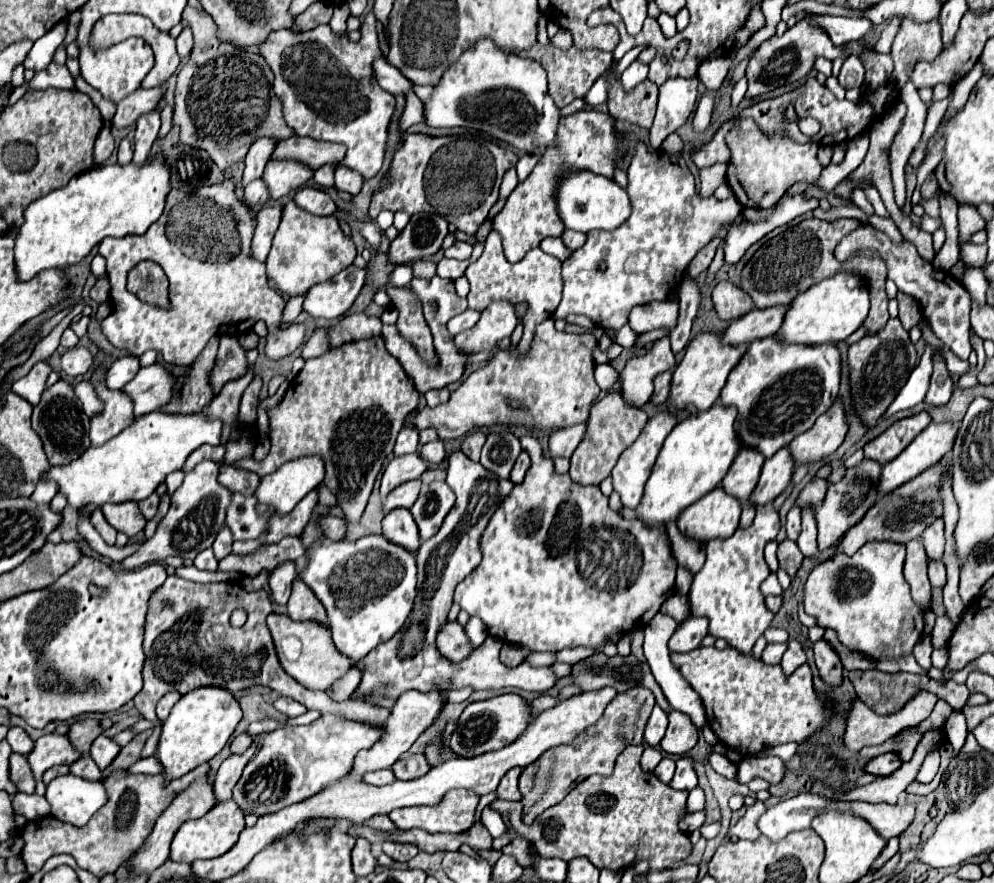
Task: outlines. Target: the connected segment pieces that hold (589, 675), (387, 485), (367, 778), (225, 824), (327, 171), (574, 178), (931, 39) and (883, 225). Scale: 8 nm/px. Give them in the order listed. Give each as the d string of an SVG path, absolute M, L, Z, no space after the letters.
M594 654L578 664L572 670L574 684L582 690L598 690L604 686L612 686L618 692L626 692L632 686L644 686L652 690L656 696L656 704L668 712L670 704L664 698L660 686L656 684L650 668L646 662L640 662L636 656L614 656L606 658L604 654Z
M420 452L404 454L398 458L392 458L392 462L386 466L384 476L382 476L382 486L380 486L380 496L384 498L392 488L420 478L428 470L428 464L420 458Z
M376 770L376 772L368 772L362 776L362 782L366 784L372 784L372 786L386 786L386 784L392 784L396 778L392 774L392 770Z
M230 798L224 802L218 802L208 814L204 814L198 820L186 822L182 828L178 828L172 848L170 848L170 858L176 862L188 862L192 864L194 860L212 860L222 854L226 854L236 842L240 832L244 830L244 812L242 808Z
M324 166L314 172L314 180L324 188L334 188L334 166Z
M576 172L572 176L564 176L564 180L560 180L560 196L556 196L556 202L566 228L580 232L616 230L630 218L632 212L626 190L622 190L614 180L608 180L606 176L596 176L592 172Z
M902 18L900 30L892 46L892 82L898 88L904 86L908 82L908 72L912 70L912 64L918 60L934 60L940 54L940 48L942 36L938 20L916 22L912 18Z
M870 216L868 222L874 226L874 228L880 228L882 232L886 232L888 236L892 236L892 240L900 240L900 232L896 228L896 224L890 220L890 218L878 218L878 216Z

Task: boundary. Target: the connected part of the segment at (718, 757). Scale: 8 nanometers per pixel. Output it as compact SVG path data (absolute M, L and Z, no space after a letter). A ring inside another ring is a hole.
M712 752L710 754L710 764L718 774L722 774L726 778L734 778L734 774L736 774L736 764L732 764L724 754Z

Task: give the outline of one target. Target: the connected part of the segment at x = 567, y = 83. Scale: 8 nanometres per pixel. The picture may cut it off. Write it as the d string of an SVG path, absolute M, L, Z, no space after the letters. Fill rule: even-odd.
M538 44L534 48L522 52L522 56L538 60L544 66L544 70L548 72L548 90L550 90L550 96L554 98L558 108L564 108L572 100L582 98L592 88L592 84L600 78L600 74L608 66L612 66L612 62L614 62L612 54L608 54L604 50L580 50L576 46L570 46L568 50L562 50L562 48L556 48L552 44L548 44L548 46ZM534 48L538 48L538 50L534 50Z

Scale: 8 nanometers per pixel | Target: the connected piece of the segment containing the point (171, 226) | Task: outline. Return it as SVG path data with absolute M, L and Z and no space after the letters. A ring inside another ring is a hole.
M224 180L216 186L202 186L194 192L170 190L164 214L158 222L154 222L146 234L142 236L126 236L126 238L104 238L98 254L106 258L106 274L110 280L110 304L112 312L106 320L102 320L102 334L114 348L128 350L134 356L144 354L146 350L154 350L162 354L166 364L172 366L188 366L196 356L204 350L204 344L212 336L240 336L258 320L264 320L268 326L266 336L266 356L270 360L280 360L298 350L306 336L306 326L294 324L284 328L282 312L284 298L280 292L268 286L266 266L252 258L252 236L256 228L256 212L248 208L242 200L236 198L236 184L232 180ZM152 260L162 266L168 276L168 298L170 306L161 309L140 301L134 294L126 294L126 272L132 270L138 262Z

